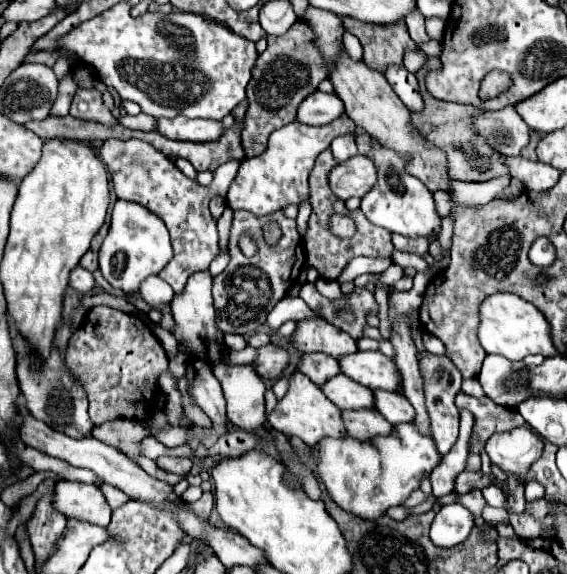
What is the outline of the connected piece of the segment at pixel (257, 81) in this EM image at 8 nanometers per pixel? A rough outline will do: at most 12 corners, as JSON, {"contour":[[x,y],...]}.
{"contour":[[313,31],[267,37],[247,87],[247,157],[327,79]]}

